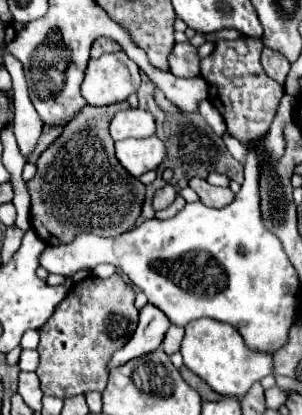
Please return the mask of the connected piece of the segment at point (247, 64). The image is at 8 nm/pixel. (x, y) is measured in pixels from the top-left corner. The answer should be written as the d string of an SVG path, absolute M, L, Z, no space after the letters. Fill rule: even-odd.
M220 39L216 41L214 51L202 61L202 77L210 85L208 99L224 117L230 135L244 145L254 139L260 139L268 131L276 115L278 103L284 95L284 85L270 79L260 65L262 47L264 45L260 39Z

